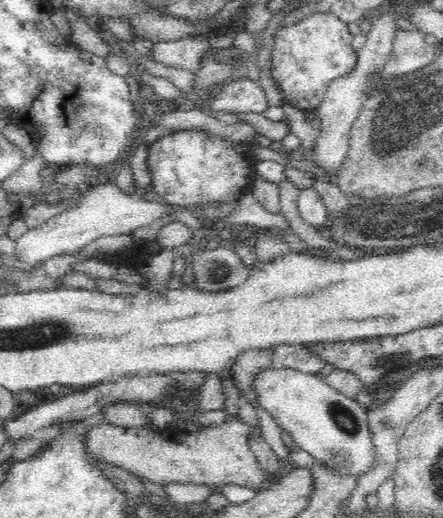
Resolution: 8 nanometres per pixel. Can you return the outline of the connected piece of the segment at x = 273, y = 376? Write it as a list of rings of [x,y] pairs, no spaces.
[[[267,369],[254,374],[254,389],[258,393],[258,403],[276,419],[278,426],[287,431],[294,443],[309,452],[317,464],[325,464],[332,470],[359,479],[374,468],[374,443],[368,425],[368,408],[354,399],[334,390],[324,378],[302,373],[294,369]]]

